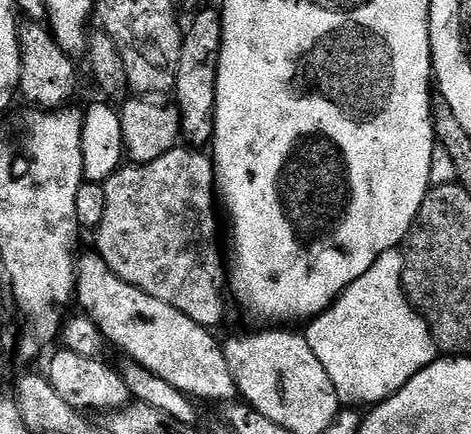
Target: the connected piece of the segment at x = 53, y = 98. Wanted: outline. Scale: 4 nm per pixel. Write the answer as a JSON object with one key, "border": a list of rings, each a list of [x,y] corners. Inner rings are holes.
{"border":[[[28,20],[20,23],[17,31],[19,40],[19,52],[21,53],[21,75],[19,76],[19,94],[30,102],[30,107],[38,111],[59,110],[70,105],[73,93],[77,90],[77,70],[73,67],[74,59],[53,39],[53,35],[48,25],[31,22]]]}

